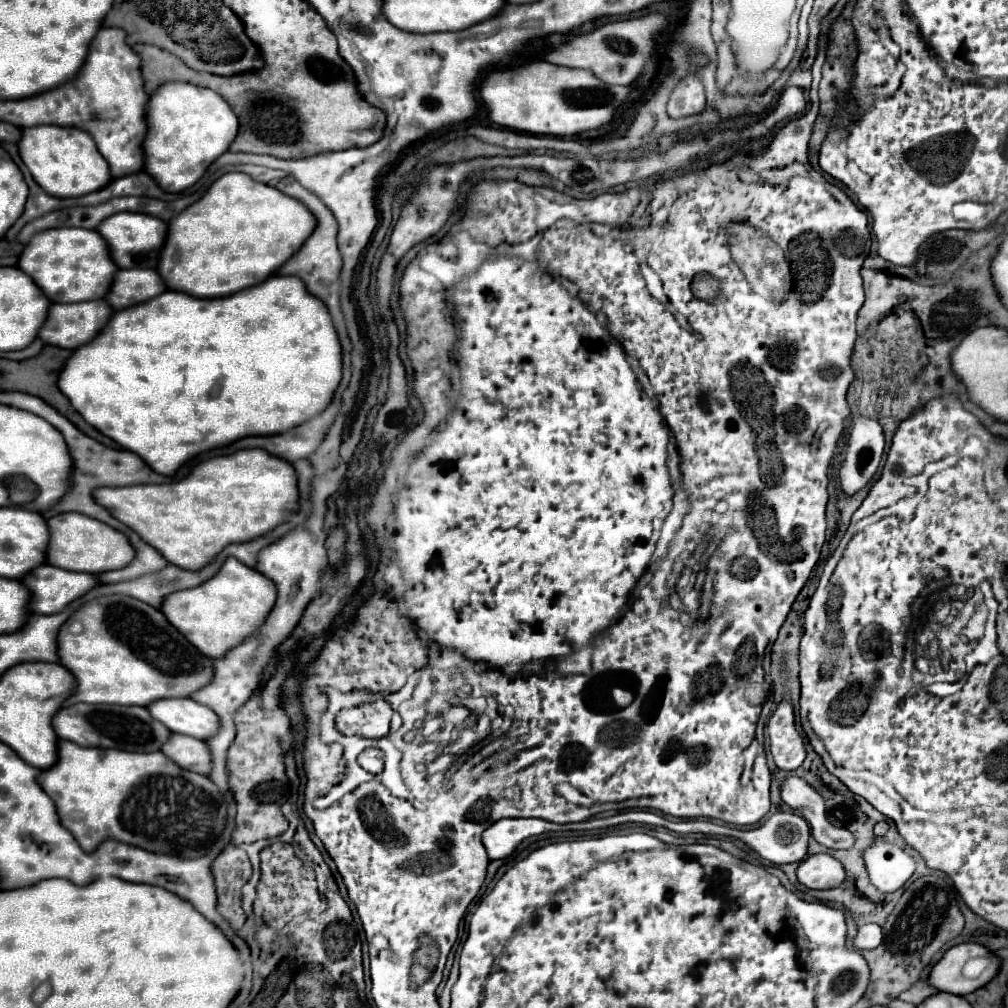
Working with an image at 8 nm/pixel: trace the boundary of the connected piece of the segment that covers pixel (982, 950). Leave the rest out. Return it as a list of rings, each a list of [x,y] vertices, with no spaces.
[[[961,943],[951,947],[941,961],[931,969],[929,975],[929,983],[933,987],[937,987],[937,991],[945,991],[945,993],[953,993],[953,995],[969,995],[977,989],[981,989],[981,985],[987,985],[1001,969],[1001,959],[993,953],[989,953],[989,949],[981,943]]]

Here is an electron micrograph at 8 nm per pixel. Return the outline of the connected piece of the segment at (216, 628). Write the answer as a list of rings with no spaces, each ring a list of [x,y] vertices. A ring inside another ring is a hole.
[[[229,557],[221,571],[207,583],[187,589],[183,593],[173,593],[163,601],[161,611],[203,655],[211,659],[221,659],[229,649],[235,649],[253,635],[257,627],[265,623],[269,609],[277,601],[277,587],[257,569],[241,565],[237,559]]]

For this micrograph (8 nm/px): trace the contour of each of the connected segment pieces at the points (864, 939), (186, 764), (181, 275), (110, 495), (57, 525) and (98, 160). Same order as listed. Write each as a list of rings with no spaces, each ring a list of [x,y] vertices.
[[[863,925],[859,927],[859,933],[855,937],[855,947],[857,949],[873,949],[877,947],[879,943],[883,941],[883,933],[881,933],[881,927],[879,925]]]
[[[173,733],[161,751],[183,769],[189,769],[201,775],[211,773],[211,753],[203,741]]]
[[[225,173],[209,187],[209,191],[197,203],[189,205],[183,213],[175,215],[169,221],[169,233],[161,249],[161,261],[157,271],[165,279],[167,287],[173,291],[183,291],[193,297],[209,299],[227,297],[259,285],[267,277],[275,275],[277,269],[281,269],[281,265],[289,261],[289,257],[297,253],[297,249],[301,249],[305,237],[313,233],[313,225],[313,213],[309,213],[309,209],[297,199],[285,197],[279,189],[259,183],[245,173]]]
[[[243,449],[233,455],[211,457],[201,461],[191,469],[191,473],[169,485],[133,485],[117,489],[97,489],[93,493],[97,503],[105,505],[121,523],[129,525],[141,535],[151,547],[155,547],[171,565],[181,569],[203,569],[231,543],[253,541],[277,525],[285,523],[293,513],[299,511],[299,489],[297,489],[297,471],[287,461],[265,453],[263,449]]]
[[[59,513],[57,517],[51,517],[47,525],[51,531],[49,565],[55,565],[67,571],[105,573],[113,569],[123,569],[135,559],[135,549],[131,547],[129,539],[121,531],[93,517],[85,517],[83,513]]]
[[[53,125],[25,129],[19,141],[19,155],[27,165],[27,169],[31,171],[33,179],[39,183],[39,187],[51,197],[59,199],[81,197],[99,191],[111,183],[107,161],[97,151],[89,133],[81,129],[53,127]]]

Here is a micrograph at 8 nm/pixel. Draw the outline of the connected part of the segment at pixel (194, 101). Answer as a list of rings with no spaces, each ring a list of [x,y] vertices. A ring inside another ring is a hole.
[[[165,83],[149,99],[149,133],[145,137],[145,171],[163,191],[183,193],[193,187],[207,167],[235,141],[239,121],[233,109],[213,89],[189,83]]]

